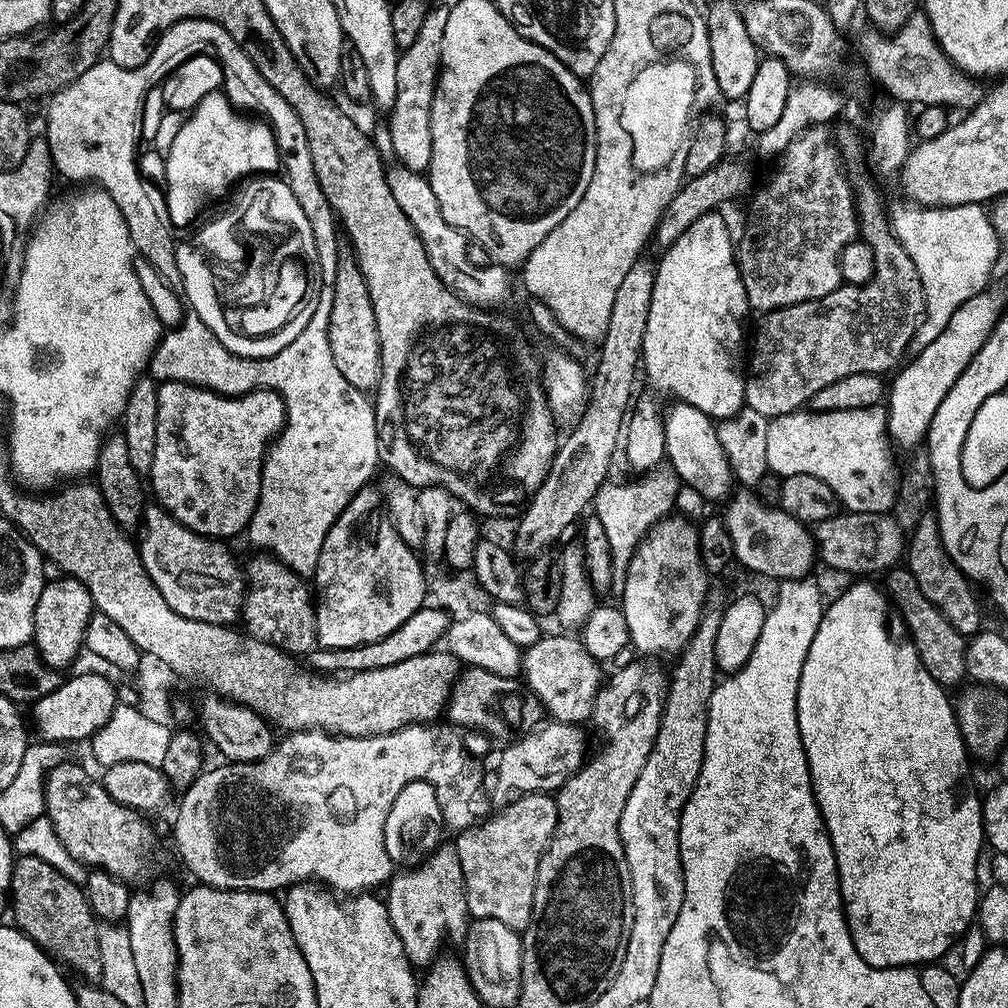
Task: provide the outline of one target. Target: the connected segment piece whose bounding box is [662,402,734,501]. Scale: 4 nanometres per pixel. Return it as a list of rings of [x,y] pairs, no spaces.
[[[676,402],[673,405],[669,412],[663,413],[664,442],[662,447],[666,453],[667,463],[681,481],[694,490],[698,490],[705,501],[720,499],[723,501],[725,499],[724,492],[731,493],[733,491],[733,477],[725,474],[719,480],[716,476],[704,476],[704,464],[700,461],[700,456],[716,456],[716,460],[721,466],[728,463],[727,454],[723,450],[722,442],[719,441],[720,432],[717,425],[713,423],[707,412],[698,410],[694,406],[683,402]]]

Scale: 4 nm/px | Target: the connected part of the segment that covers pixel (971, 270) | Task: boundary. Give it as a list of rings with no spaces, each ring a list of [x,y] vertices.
[[[903,202],[891,205],[890,223],[892,233],[899,238],[906,254],[914,258],[918,266],[918,278],[922,278],[924,291],[924,319],[916,332],[917,349],[923,349],[954,318],[954,310],[962,302],[970,302],[974,294],[989,287],[988,279],[996,268],[1002,241],[997,236],[992,217],[982,204],[963,204],[949,208],[926,208],[922,204]]]

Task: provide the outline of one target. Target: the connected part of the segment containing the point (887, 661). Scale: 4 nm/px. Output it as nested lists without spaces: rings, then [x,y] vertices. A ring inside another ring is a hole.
[[[860,578],[857,584],[852,584],[836,601],[829,603],[824,610],[824,617],[818,626],[818,634],[814,634],[814,642],[810,642],[810,650],[806,654],[806,662],[802,666],[802,678],[798,682],[798,698],[796,699],[796,713],[798,714],[798,730],[802,738],[802,746],[804,753],[808,759],[808,769],[810,770],[810,778],[812,779],[812,792],[816,796],[816,804],[820,807],[820,817],[824,819],[824,828],[828,832],[828,837],[832,843],[832,849],[836,855],[836,878],[840,890],[840,899],[844,909],[844,916],[848,919],[848,929],[852,935],[854,946],[858,950],[858,954],[870,966],[875,968],[902,968],[905,966],[923,966],[939,961],[940,956],[944,956],[948,952],[948,947],[963,937],[969,931],[970,925],[973,923],[974,917],[978,912],[978,891],[976,892],[976,863],[980,860],[980,847],[985,847],[986,837],[984,834],[984,810],[982,807],[981,793],[976,793],[976,788],[972,785],[972,776],[968,773],[968,760],[970,761],[970,753],[964,747],[964,739],[960,733],[960,727],[956,724],[956,710],[950,696],[947,696],[945,685],[934,682],[934,678],[930,678],[930,674],[920,662],[920,655],[916,653],[915,646],[912,645],[911,639],[906,635],[906,629],[903,620],[899,615],[894,614],[890,607],[890,600],[883,591],[880,592],[871,584],[871,579]]]

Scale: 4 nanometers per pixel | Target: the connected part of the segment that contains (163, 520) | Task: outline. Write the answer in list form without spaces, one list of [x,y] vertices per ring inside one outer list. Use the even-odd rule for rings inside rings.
[[[155,502],[143,509],[139,532],[140,561],[152,584],[158,586],[158,594],[166,598],[170,610],[198,622],[225,626],[237,623],[246,595],[246,580],[241,565],[240,568],[236,565],[231,550],[224,545],[227,543],[191,532]]]

